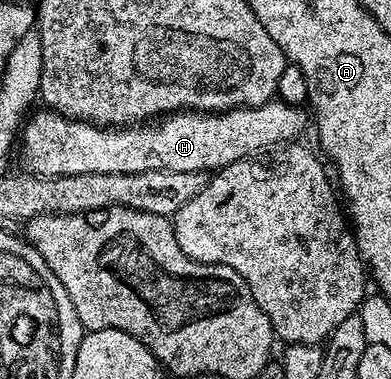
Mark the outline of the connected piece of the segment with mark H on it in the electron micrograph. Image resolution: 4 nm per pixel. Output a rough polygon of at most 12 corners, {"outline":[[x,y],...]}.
{"outline":[[277,98],[149,126],[35,111],[31,176],[210,174],[297,141],[308,116]]}

